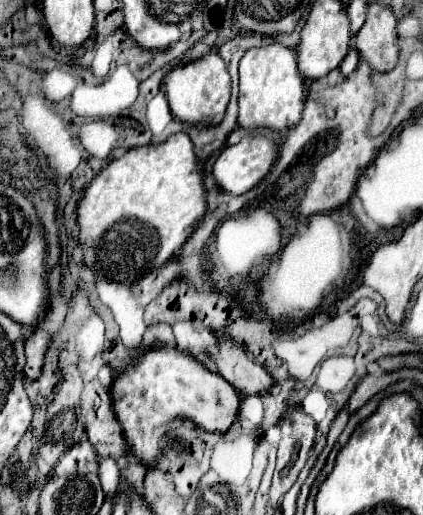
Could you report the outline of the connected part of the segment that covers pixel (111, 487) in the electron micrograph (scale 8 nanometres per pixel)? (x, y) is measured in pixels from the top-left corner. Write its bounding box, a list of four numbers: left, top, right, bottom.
[99,459,119,495]

